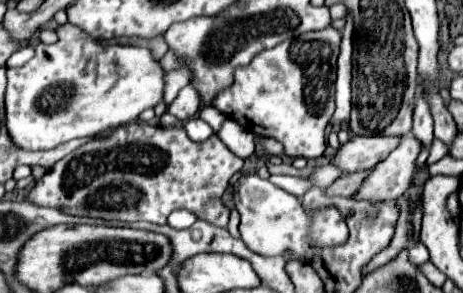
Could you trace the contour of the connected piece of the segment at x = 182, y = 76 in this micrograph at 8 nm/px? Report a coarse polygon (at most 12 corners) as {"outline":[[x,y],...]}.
{"outline":[[165,71],[163,103],[169,105],[187,85],[189,71]]}

